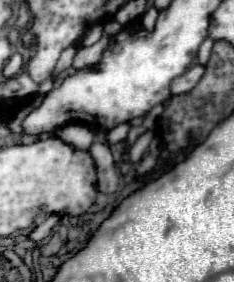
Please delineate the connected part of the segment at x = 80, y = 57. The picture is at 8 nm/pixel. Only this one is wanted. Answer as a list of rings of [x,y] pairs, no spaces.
[[[104,34],[102,40],[96,42],[96,44],[92,44],[92,46],[80,46],[78,52],[76,52],[76,56],[74,56],[74,64],[72,66],[74,68],[86,68],[86,66],[94,64],[102,56],[102,52],[106,48],[106,42],[108,42],[108,34]]]

